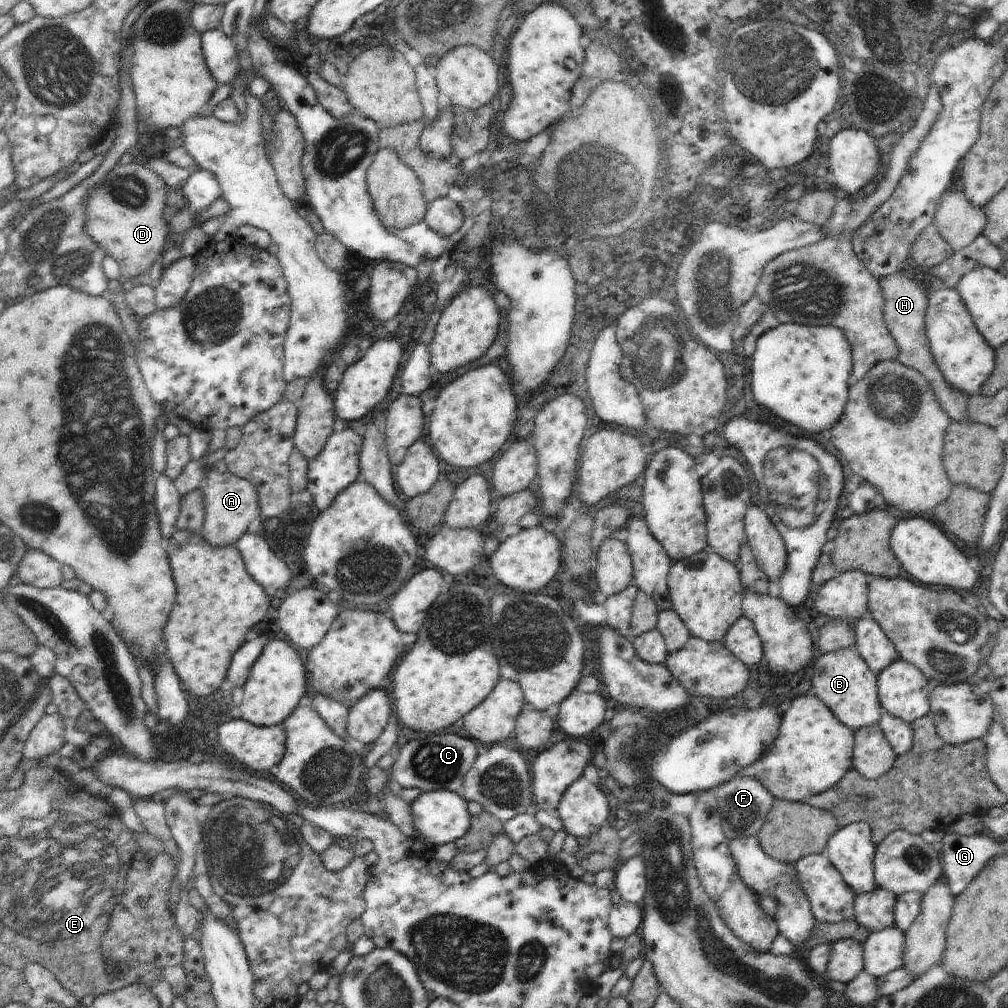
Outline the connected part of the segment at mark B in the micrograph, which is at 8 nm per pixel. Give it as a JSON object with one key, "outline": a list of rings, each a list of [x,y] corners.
{"outline":[[[848,647],[822,655],[810,672],[810,683],[814,694],[826,703],[834,716],[856,732],[878,723],[884,713],[877,695],[877,675],[854,647]]]}

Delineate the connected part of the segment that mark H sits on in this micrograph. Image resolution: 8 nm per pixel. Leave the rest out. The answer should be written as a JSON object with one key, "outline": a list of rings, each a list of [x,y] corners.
{"outline":[[[898,270],[894,274],[878,279],[884,297],[884,322],[899,348],[899,353],[895,359],[904,366],[915,368],[930,383],[941,407],[948,413],[952,422],[968,421],[967,408],[969,397],[950,388],[944,375],[936,366],[931,353],[930,343],[925,331],[925,316],[929,303],[929,292],[920,287],[914,279],[907,277],[903,270]]]}

